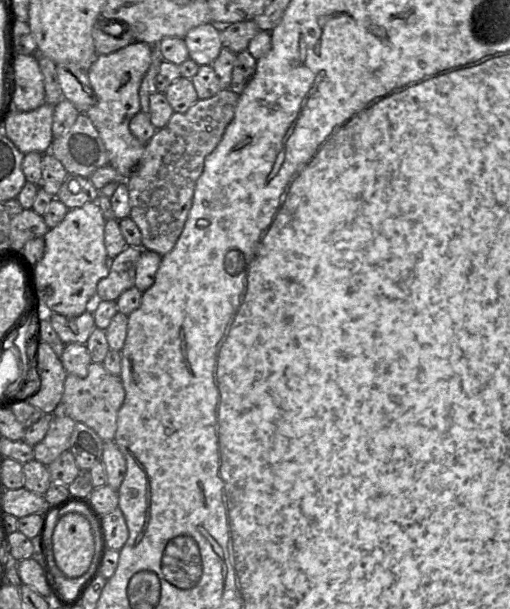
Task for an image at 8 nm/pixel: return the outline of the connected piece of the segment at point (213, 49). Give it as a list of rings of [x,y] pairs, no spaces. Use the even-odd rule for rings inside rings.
[[[212,22],[192,28],[184,37],[184,41],[189,58],[199,66],[212,65],[223,48],[220,27]]]

